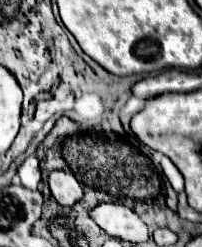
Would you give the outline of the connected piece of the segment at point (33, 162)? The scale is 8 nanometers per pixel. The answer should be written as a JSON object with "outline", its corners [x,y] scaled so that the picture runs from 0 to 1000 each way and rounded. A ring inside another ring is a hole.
{"outline":[[[173,628],[134,636],[94,684],[84,684],[84,709],[104,725],[104,749],[134,757],[134,765],[183,765],[193,741],[203,741],[203,692],[193,692],[193,644]]]}

